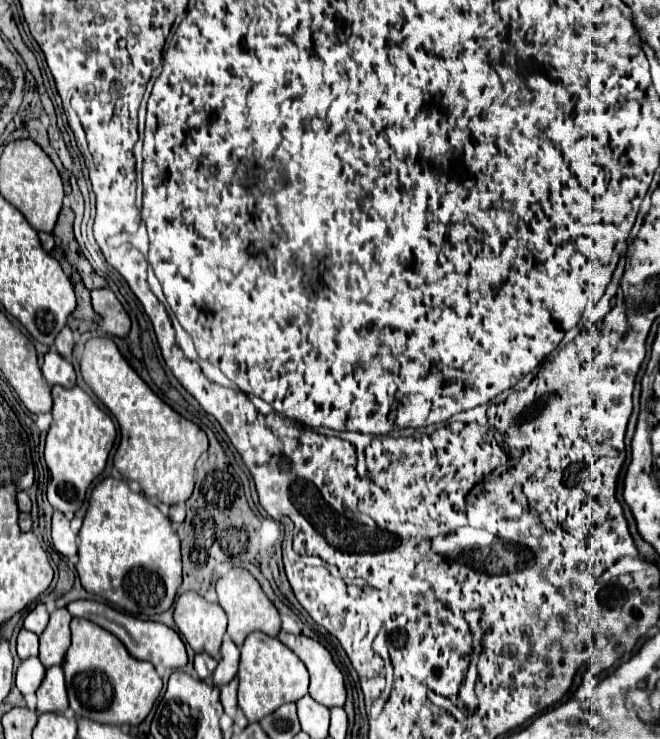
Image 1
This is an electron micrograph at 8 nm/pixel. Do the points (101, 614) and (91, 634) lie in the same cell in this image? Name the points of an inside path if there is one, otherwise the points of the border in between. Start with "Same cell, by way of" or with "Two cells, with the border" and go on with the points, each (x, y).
Two cells, with the border (73, 617), (90, 620), (90, 622), (105, 628), (116, 636), (117, 639), (121, 640), (121, 643), (128, 649), (129, 655), (140, 660)

